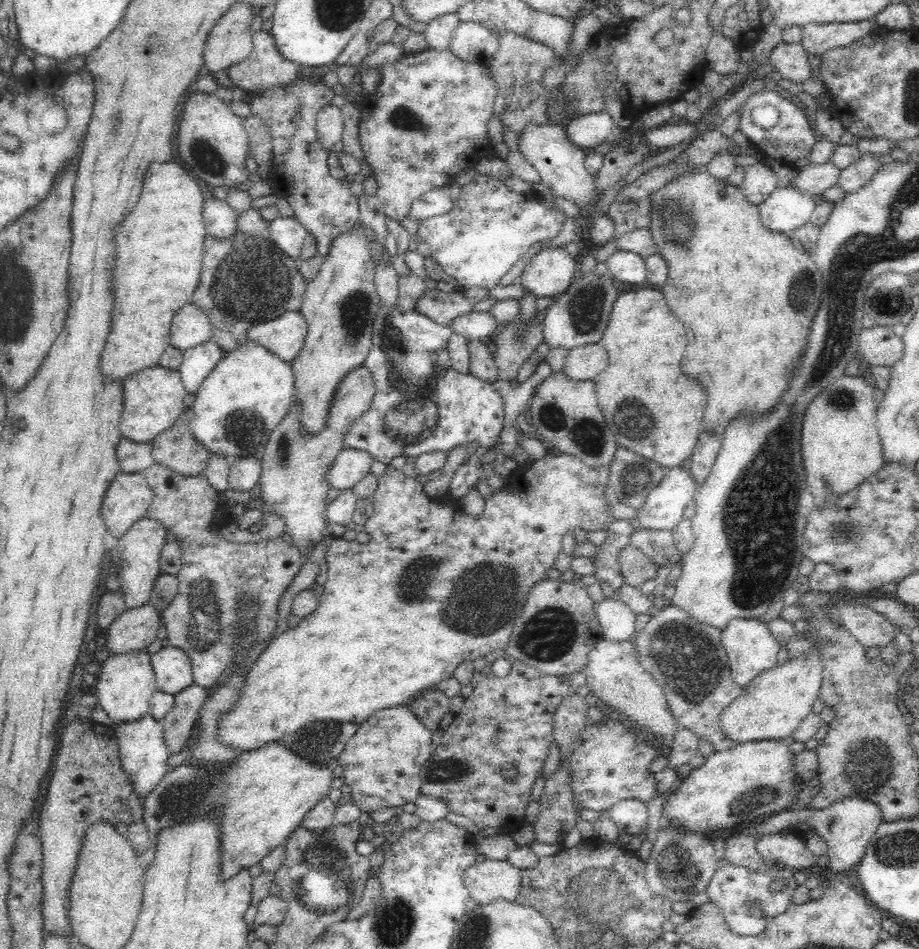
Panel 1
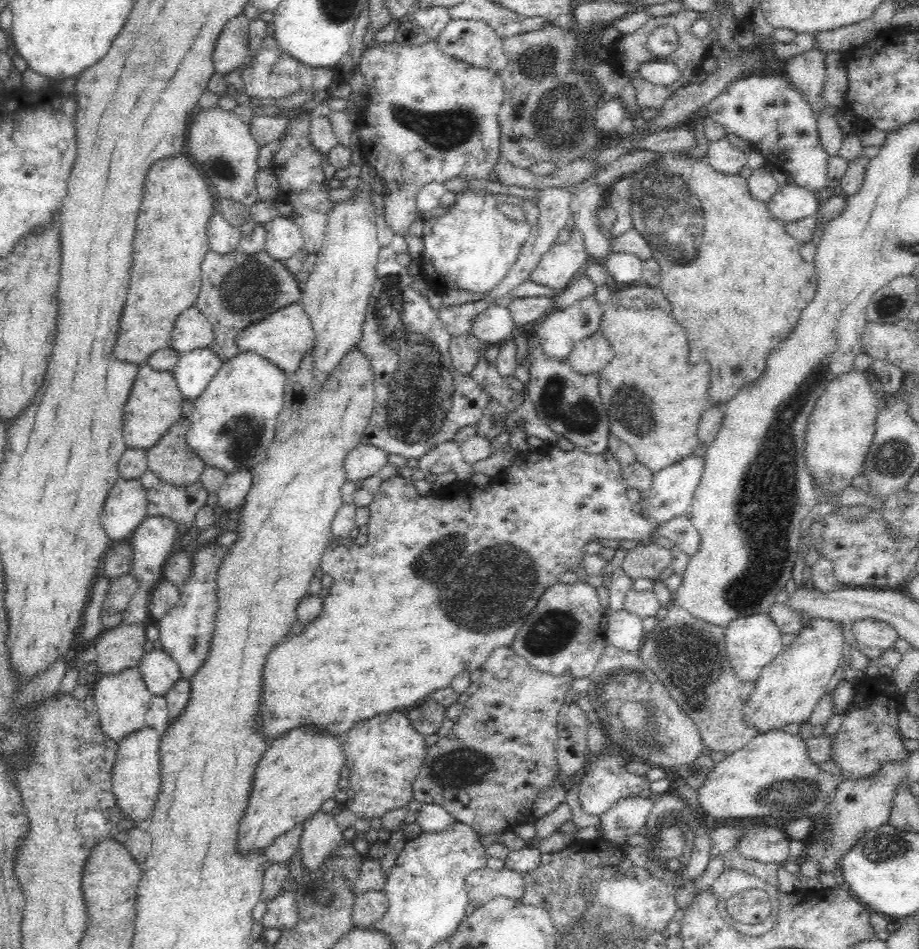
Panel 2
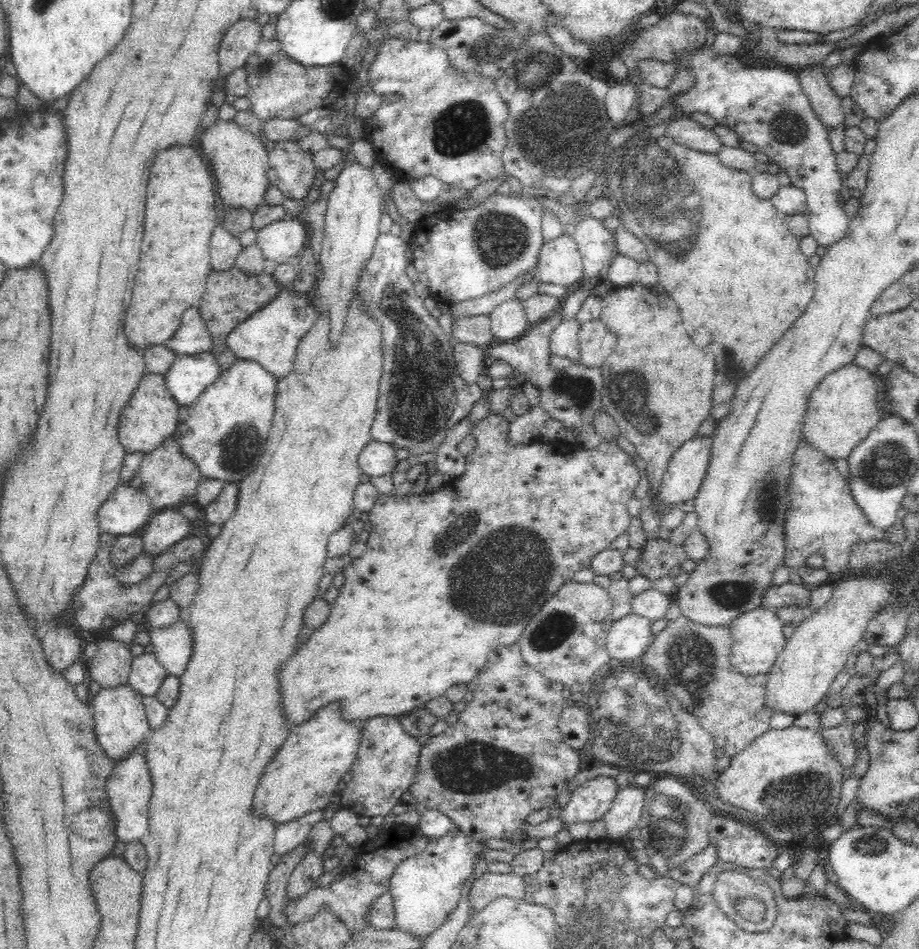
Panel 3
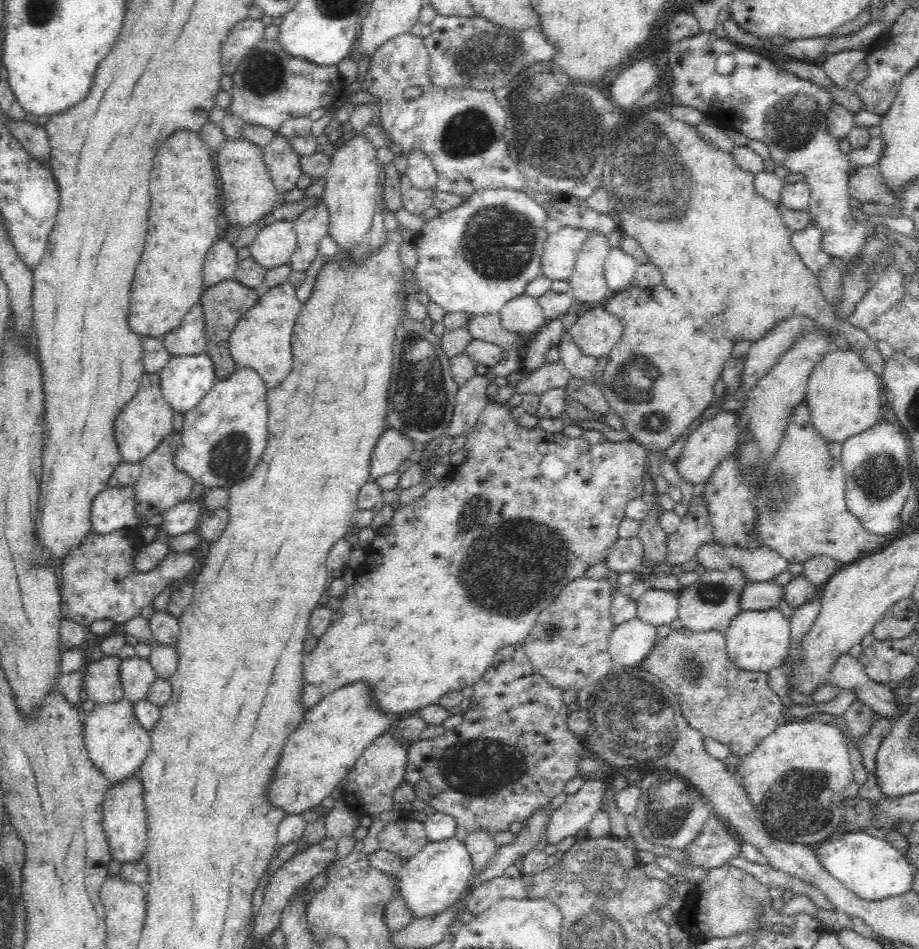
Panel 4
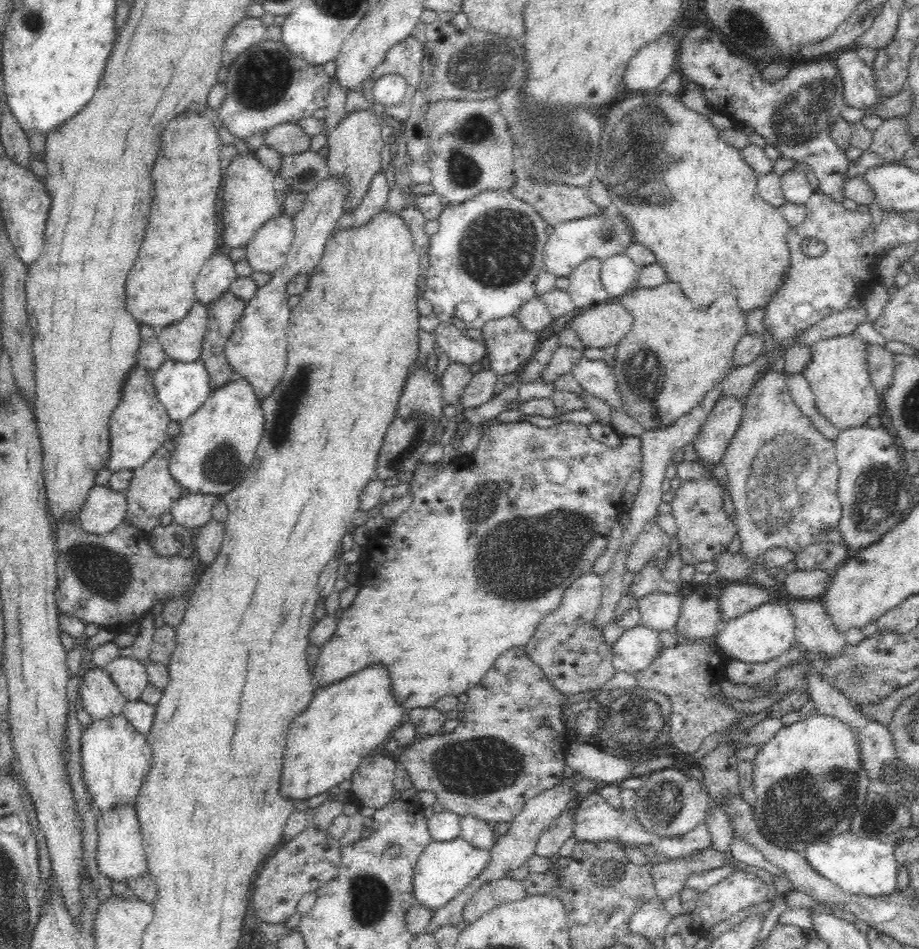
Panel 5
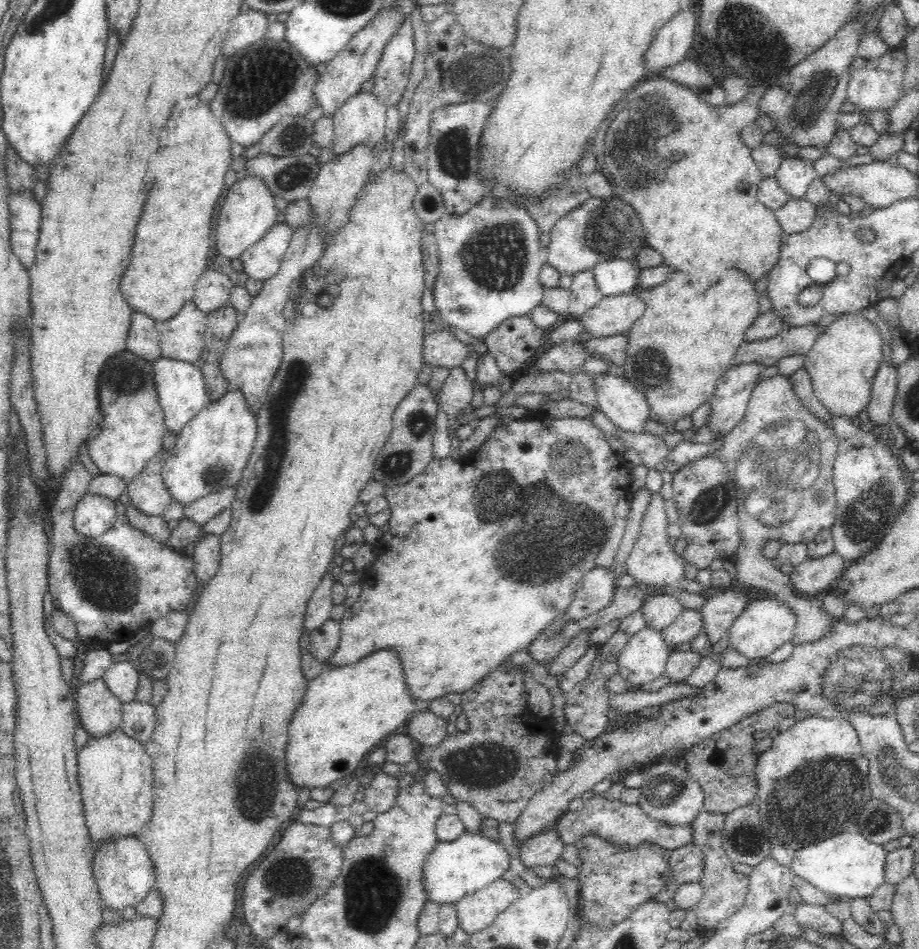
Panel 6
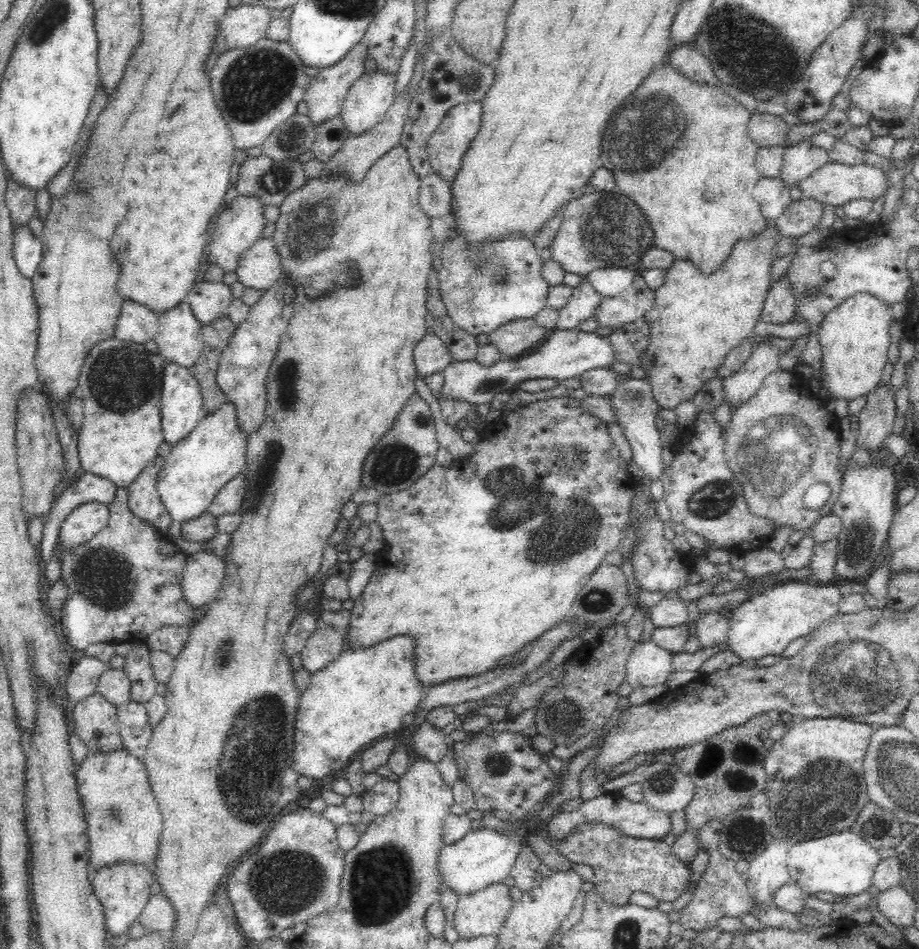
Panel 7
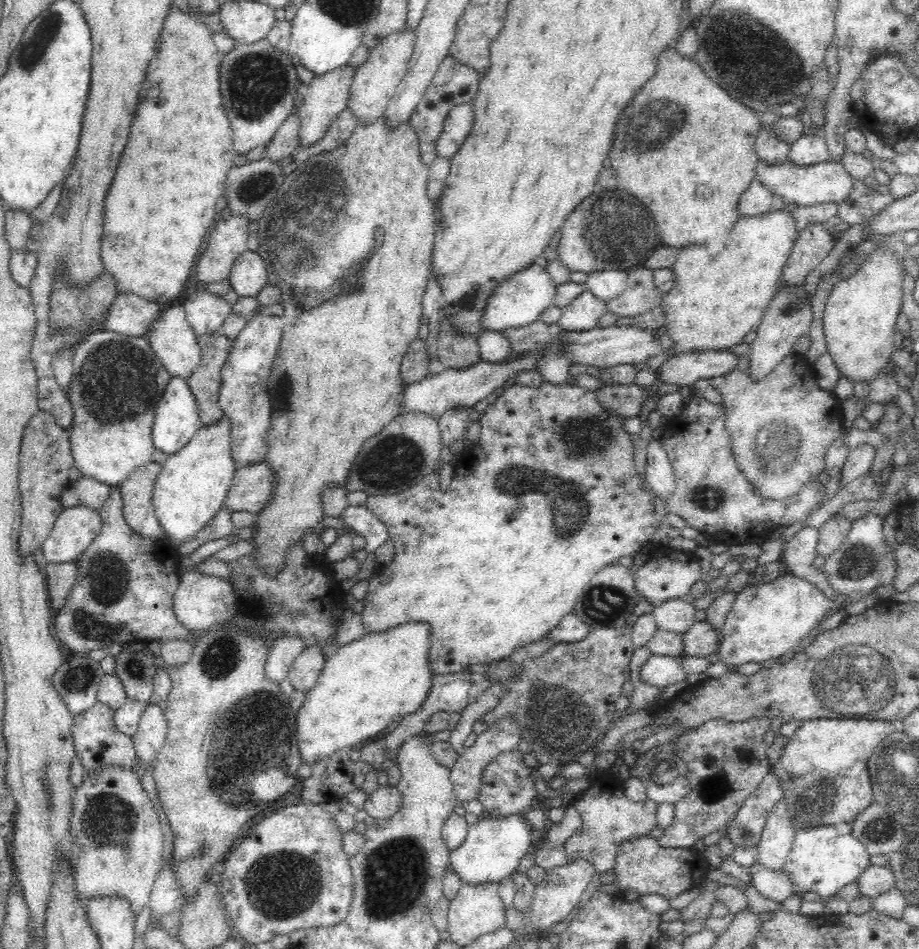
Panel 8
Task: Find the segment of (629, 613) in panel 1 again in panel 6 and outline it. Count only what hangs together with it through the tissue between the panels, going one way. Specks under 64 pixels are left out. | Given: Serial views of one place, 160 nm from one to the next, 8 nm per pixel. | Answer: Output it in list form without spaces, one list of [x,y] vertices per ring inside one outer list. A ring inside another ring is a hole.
[[[646,627],[633,634],[617,660],[619,675],[632,686],[648,684],[664,676],[672,652],[659,630]]]

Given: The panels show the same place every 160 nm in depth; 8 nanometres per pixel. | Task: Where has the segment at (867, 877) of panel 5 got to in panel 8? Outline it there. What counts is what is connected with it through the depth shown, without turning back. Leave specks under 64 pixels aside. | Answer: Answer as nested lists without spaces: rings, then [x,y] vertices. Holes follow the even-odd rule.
[[[816,824],[796,830],[782,873],[790,879],[794,894],[812,891],[826,899],[837,895],[838,890],[852,887],[868,866],[870,857],[866,847],[851,833],[840,834],[833,824]]]

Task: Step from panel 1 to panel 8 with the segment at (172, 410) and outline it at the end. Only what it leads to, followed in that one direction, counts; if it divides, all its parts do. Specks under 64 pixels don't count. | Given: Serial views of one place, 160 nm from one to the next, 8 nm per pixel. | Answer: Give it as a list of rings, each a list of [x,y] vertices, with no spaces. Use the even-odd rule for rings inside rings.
[[[99,328],[79,342],[73,354],[72,378],[64,392],[74,411],[73,422],[68,429],[69,444],[81,477],[120,487],[135,468],[151,462],[155,451],[151,429],[156,406],[170,379],[170,374],[156,357],[145,336],[126,336]]]

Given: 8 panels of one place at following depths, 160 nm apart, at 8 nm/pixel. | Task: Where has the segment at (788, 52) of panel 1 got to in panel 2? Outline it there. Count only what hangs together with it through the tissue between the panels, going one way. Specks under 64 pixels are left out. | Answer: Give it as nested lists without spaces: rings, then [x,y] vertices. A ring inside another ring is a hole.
[[[815,47],[794,55],[785,62],[786,78],[817,114],[826,110],[822,96],[826,80],[826,53]]]

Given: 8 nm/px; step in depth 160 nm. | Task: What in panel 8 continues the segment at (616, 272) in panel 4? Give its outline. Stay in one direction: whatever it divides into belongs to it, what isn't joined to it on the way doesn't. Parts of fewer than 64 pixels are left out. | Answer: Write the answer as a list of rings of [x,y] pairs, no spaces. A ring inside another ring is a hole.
[[[601,270],[588,274],[585,282],[590,292],[598,300],[607,303],[616,298],[627,285],[627,271]]]

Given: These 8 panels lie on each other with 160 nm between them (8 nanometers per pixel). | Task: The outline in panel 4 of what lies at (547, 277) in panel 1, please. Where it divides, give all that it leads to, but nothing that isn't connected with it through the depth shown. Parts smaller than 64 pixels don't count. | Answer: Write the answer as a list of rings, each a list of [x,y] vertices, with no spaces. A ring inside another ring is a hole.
[[[563,226],[558,232],[549,234],[543,250],[541,273],[553,281],[570,278],[577,254],[590,235],[590,230],[570,226]]]

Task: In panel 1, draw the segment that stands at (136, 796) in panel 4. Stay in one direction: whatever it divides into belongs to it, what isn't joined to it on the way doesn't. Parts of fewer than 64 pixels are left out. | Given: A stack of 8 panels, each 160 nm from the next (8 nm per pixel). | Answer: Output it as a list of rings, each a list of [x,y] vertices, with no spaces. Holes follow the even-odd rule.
[[[147,713],[140,720],[120,723],[112,726],[112,729],[119,744],[118,759],[120,759],[120,767],[128,775],[128,781],[132,783],[132,789],[134,789],[134,793],[138,795],[138,799],[142,803],[145,796],[150,794],[164,778],[168,766],[167,760],[171,755],[163,737],[161,722]]]

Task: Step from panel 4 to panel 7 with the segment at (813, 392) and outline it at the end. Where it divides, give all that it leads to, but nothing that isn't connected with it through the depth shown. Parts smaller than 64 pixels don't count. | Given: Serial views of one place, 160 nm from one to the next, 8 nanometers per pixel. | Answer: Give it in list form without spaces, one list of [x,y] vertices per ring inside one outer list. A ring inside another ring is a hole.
[[[858,292],[844,298],[844,302],[840,302],[835,309],[830,310],[816,327],[822,349],[822,368],[819,376],[816,374],[815,380],[821,380],[834,396],[852,400],[878,387],[882,371],[889,362],[888,348],[891,341],[888,330],[894,318],[890,306],[892,304],[877,299],[869,292]]]

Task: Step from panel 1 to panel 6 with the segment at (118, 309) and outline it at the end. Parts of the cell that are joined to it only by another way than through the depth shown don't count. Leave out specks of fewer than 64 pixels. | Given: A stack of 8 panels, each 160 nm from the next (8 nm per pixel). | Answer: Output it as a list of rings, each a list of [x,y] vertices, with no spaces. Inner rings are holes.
[[[188,98],[174,102],[172,116],[168,116],[166,127],[158,132],[158,156],[162,160],[162,170],[156,174],[156,180],[150,188],[150,196],[144,204],[142,218],[136,226],[132,260],[120,280],[120,292],[124,300],[138,312],[143,312],[160,322],[172,318],[188,300],[192,301],[195,282],[207,269],[210,252],[210,220],[216,208],[220,194],[224,192],[226,172],[230,169],[231,155],[226,129],[212,114],[206,104],[200,104],[198,98]]]

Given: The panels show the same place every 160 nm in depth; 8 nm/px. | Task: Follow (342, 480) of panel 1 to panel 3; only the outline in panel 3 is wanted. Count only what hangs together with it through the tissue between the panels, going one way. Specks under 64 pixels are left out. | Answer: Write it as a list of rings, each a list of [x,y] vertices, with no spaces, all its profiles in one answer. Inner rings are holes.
[[[373,440],[360,454],[360,469],[370,477],[382,477],[398,469],[396,447]]]

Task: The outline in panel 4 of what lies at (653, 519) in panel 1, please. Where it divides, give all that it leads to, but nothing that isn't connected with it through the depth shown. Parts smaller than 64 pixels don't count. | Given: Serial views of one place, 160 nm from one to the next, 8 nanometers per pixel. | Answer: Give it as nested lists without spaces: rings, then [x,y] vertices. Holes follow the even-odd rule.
[[[722,409],[712,419],[699,425],[688,436],[682,454],[676,459],[675,467],[678,474],[693,485],[700,482],[706,483],[714,474],[716,468],[735,454],[741,438],[738,420],[740,420],[740,416],[736,411]]]

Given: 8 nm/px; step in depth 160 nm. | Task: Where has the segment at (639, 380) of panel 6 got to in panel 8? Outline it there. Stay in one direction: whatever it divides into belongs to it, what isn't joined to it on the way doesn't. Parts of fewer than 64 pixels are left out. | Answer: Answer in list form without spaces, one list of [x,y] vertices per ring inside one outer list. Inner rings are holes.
[[[787,208],[773,210],[759,216],[741,217],[730,230],[724,248],[713,254],[706,246],[686,246],[679,248],[672,269],[676,282],[674,288],[663,294],[661,304],[665,310],[665,326],[669,336],[675,341],[673,355],[690,350],[723,350],[742,343],[750,330],[761,321],[772,296],[780,284],[782,270],[790,256],[799,231],[796,221]]]

